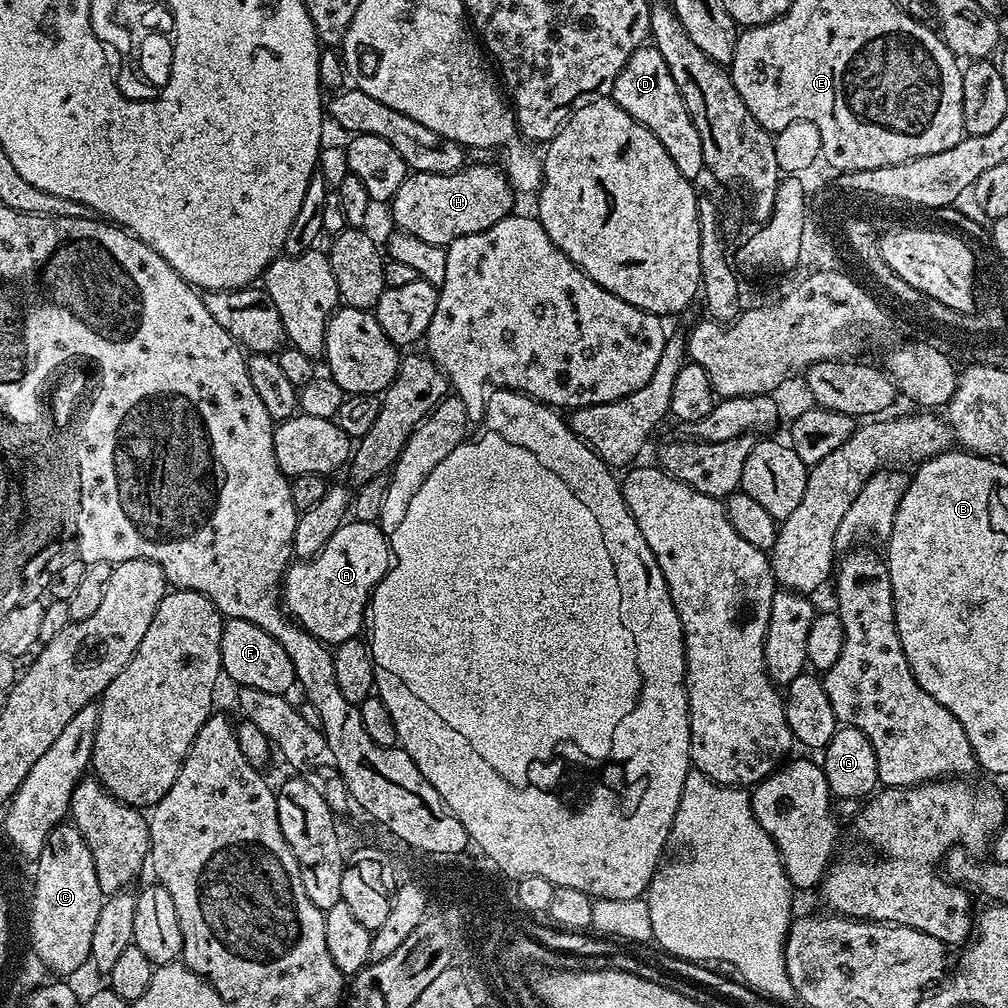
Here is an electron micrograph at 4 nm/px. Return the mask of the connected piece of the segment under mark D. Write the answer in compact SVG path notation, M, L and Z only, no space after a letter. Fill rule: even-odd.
M645 46L630 54L626 66L622 66L614 82L610 99L622 110L626 110L630 118L646 126L646 130L650 130L650 134L654 134L662 146L666 146L666 154L674 158L674 166L682 170L687 180L699 181L700 172L705 171L702 138L698 138L698 130L694 130L694 122L674 82L674 74L670 74L670 66L666 66L666 58L658 54L655 46Z

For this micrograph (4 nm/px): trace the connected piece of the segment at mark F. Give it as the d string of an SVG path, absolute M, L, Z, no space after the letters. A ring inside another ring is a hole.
M228 620L225 623L220 647L220 667L240 688L257 688L282 696L291 693L291 688L296 684L296 667L290 662L290 654L286 654L283 646L273 636L266 634L266 630L245 620Z

